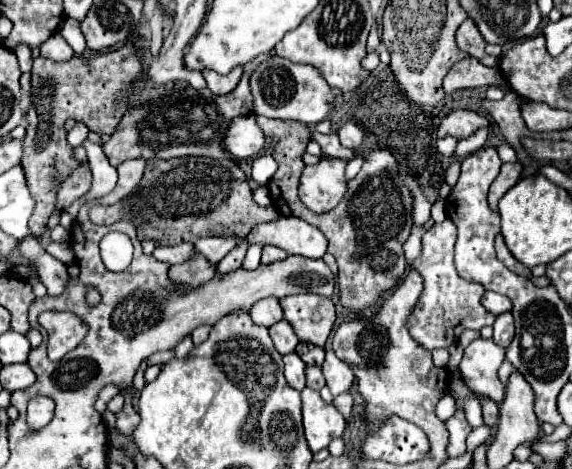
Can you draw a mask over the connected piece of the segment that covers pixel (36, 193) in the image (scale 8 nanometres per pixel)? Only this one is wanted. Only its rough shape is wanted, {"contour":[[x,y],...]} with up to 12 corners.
{"contour":[[131,45],[65,63],[35,59],[21,167],[55,209],[73,159],[65,119],[111,135],[141,63]]}

